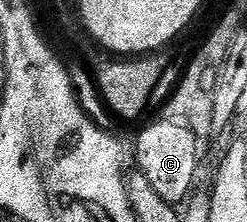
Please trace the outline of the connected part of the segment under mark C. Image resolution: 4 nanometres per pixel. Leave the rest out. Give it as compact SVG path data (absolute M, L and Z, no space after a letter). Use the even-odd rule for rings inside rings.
M162 120L147 126L139 134L139 139L133 146L133 156L139 160L138 173L149 179L153 189L161 200L172 204L179 204L192 193L191 185L195 182L195 173L199 170L200 139L188 126L182 126L174 120ZM184 197L184 198L183 198ZM183 198L183 199L182 199Z

